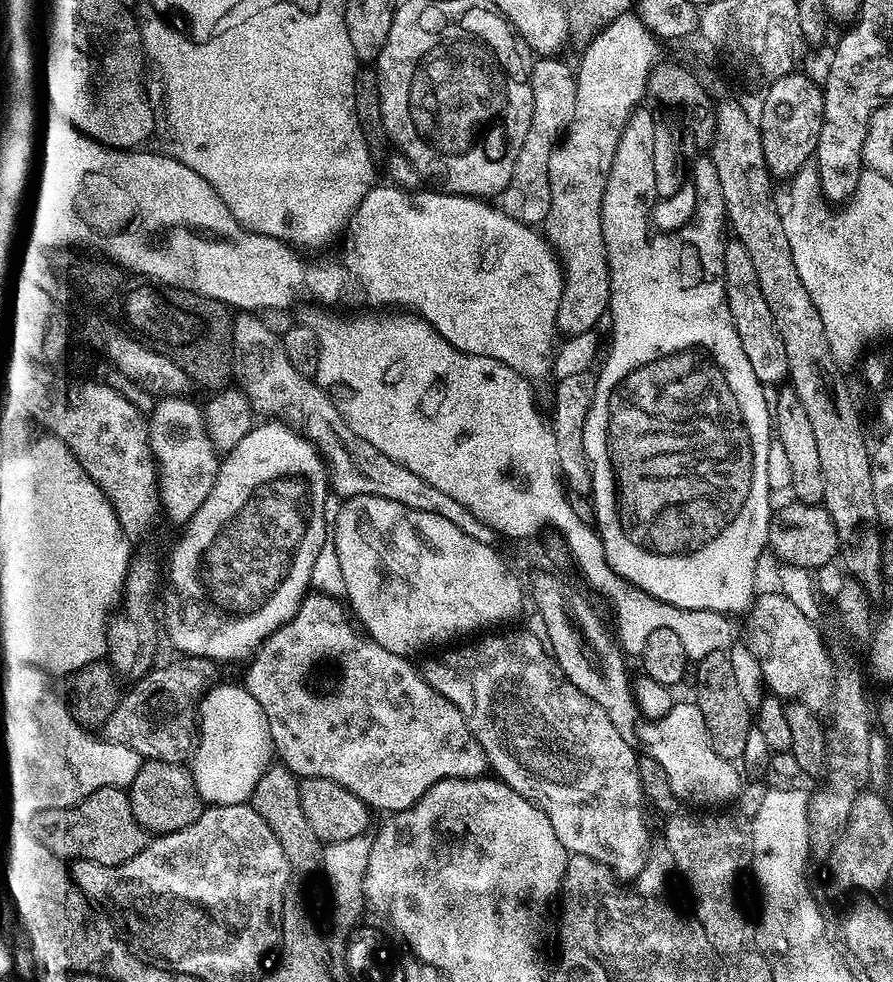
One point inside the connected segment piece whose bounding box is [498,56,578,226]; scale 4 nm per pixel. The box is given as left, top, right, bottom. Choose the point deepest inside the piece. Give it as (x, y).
(526, 199)

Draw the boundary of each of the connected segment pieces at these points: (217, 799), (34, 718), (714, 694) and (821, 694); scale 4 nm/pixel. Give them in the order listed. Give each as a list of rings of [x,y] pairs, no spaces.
[[[223,684],[206,698],[202,716],[204,732],[208,726],[208,736],[212,736],[212,740],[204,740],[208,744],[198,750],[198,763],[190,767],[203,783],[201,799],[217,807],[247,803],[274,762],[275,731],[271,713],[247,688]]]
[[[37,698],[28,700],[25,703],[17,703],[14,699],[7,703],[8,718],[2,722],[2,729],[4,729],[4,752],[8,755],[8,784],[12,787],[12,804],[16,808],[21,808],[24,812],[56,812],[75,808],[80,801],[86,799],[88,796],[93,796],[93,788],[96,785],[109,784],[109,782],[124,782],[126,785],[131,785],[136,776],[136,771],[140,768],[141,753],[135,747],[130,748],[127,743],[122,745],[114,745],[113,748],[103,749],[93,740],[88,740],[88,736],[84,736],[84,732],[80,732],[80,728],[76,728],[76,724],[72,724],[72,720],[68,720],[68,712],[64,712],[64,704],[54,704],[49,698]]]
[[[728,652],[706,654],[706,658],[695,661],[696,696],[694,702],[698,710],[702,710],[702,718],[706,718],[706,730],[710,734],[710,742],[722,758],[733,762],[739,761],[746,747],[746,738],[754,726],[754,712],[748,708],[734,678]]]
[[[779,592],[757,595],[746,618],[748,625],[742,636],[750,653],[761,664],[767,691],[784,702],[824,710],[831,694],[834,660],[828,657],[828,650],[815,628],[814,620],[802,614],[790,598]]]

